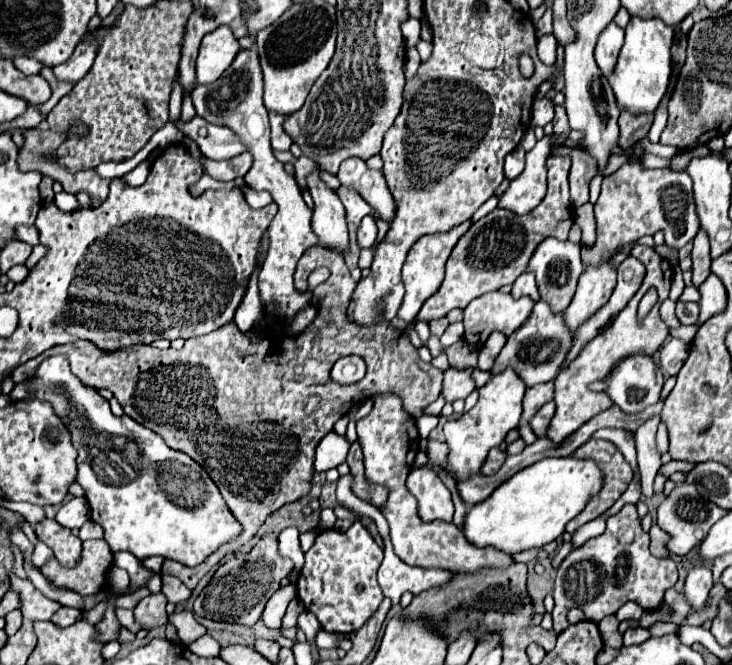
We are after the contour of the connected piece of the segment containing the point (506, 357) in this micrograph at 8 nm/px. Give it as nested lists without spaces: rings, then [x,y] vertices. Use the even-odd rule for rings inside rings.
[[[539,300],[533,306],[533,312],[527,318],[527,322],[517,332],[513,332],[513,336],[507,338],[501,354],[495,360],[493,374],[511,366],[527,386],[535,386],[539,382],[551,382],[551,380],[555,380],[559,368],[563,366],[563,362],[571,350],[573,336],[575,334],[567,328],[567,324],[563,320],[563,312],[551,312],[551,306],[543,300]]]

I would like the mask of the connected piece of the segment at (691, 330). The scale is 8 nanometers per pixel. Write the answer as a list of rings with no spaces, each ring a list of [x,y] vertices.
[[[695,324],[693,326],[681,326],[681,328],[669,328],[669,336],[677,336],[681,340],[693,340],[697,328]]]

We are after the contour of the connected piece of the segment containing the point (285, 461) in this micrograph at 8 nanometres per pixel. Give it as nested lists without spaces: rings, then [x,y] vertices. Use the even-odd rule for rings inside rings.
[[[311,248],[309,252],[305,252],[294,274],[294,284],[297,290],[300,292],[308,290],[308,276],[319,266],[327,266],[331,272],[327,282],[319,284],[312,290],[313,296],[321,298],[319,314],[313,320],[313,324],[297,338],[271,336],[271,334],[265,334],[263,330],[261,332],[251,330],[247,334],[241,334],[233,322],[233,324],[227,324],[225,328],[219,328],[217,332],[185,340],[185,346],[181,350],[173,350],[173,348],[157,350],[151,346],[129,346],[129,354],[125,350],[107,354],[107,352],[101,352],[95,344],[89,344],[87,340],[77,340],[65,346],[53,346],[51,350],[21,364],[12,372],[13,381],[18,384],[33,377],[37,366],[47,356],[53,356],[53,354],[69,356],[71,372],[81,380],[81,384],[95,388],[95,390],[105,388],[113,392],[113,396],[119,400],[121,408],[125,410],[129,418],[153,430],[155,434],[163,436],[169,448],[191,456],[213,478],[229,510],[241,524],[243,534],[239,534],[239,538],[235,540],[229,540],[229,544],[221,544],[205,562],[201,562],[195,568],[187,568],[175,560],[163,562],[161,574],[173,574],[191,590],[209,572],[209,568],[217,564],[227,552],[233,552],[241,544],[249,542],[271,512],[279,510],[281,506],[289,502],[299,500],[301,496],[309,492],[311,476],[313,476],[313,452],[317,444],[321,442],[325,434],[333,430],[335,422],[341,416],[345,416],[351,410],[351,406],[355,406],[361,398],[371,398],[375,394],[385,394],[385,392],[397,392],[403,398],[405,410],[413,418],[421,418],[425,408],[431,402],[435,402],[441,392],[443,372],[433,368],[431,364],[421,362],[415,346],[409,342],[409,336],[403,330],[393,328],[389,322],[375,322],[375,324],[361,326],[347,318],[347,308],[349,308],[357,282],[351,278],[349,268],[345,266],[343,258],[337,252],[333,250],[329,252],[325,248]],[[349,355],[361,356],[365,360],[367,374],[357,384],[341,386],[331,380],[329,372],[339,358]]]

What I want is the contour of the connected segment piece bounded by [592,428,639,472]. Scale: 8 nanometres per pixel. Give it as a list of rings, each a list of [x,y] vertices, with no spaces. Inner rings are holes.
[[[605,428],[596,431],[592,438],[607,440],[613,446],[617,446],[617,450],[625,456],[625,460],[629,460],[633,472],[639,472],[637,468],[637,458],[635,458],[635,444],[633,444],[633,434],[625,429]]]

